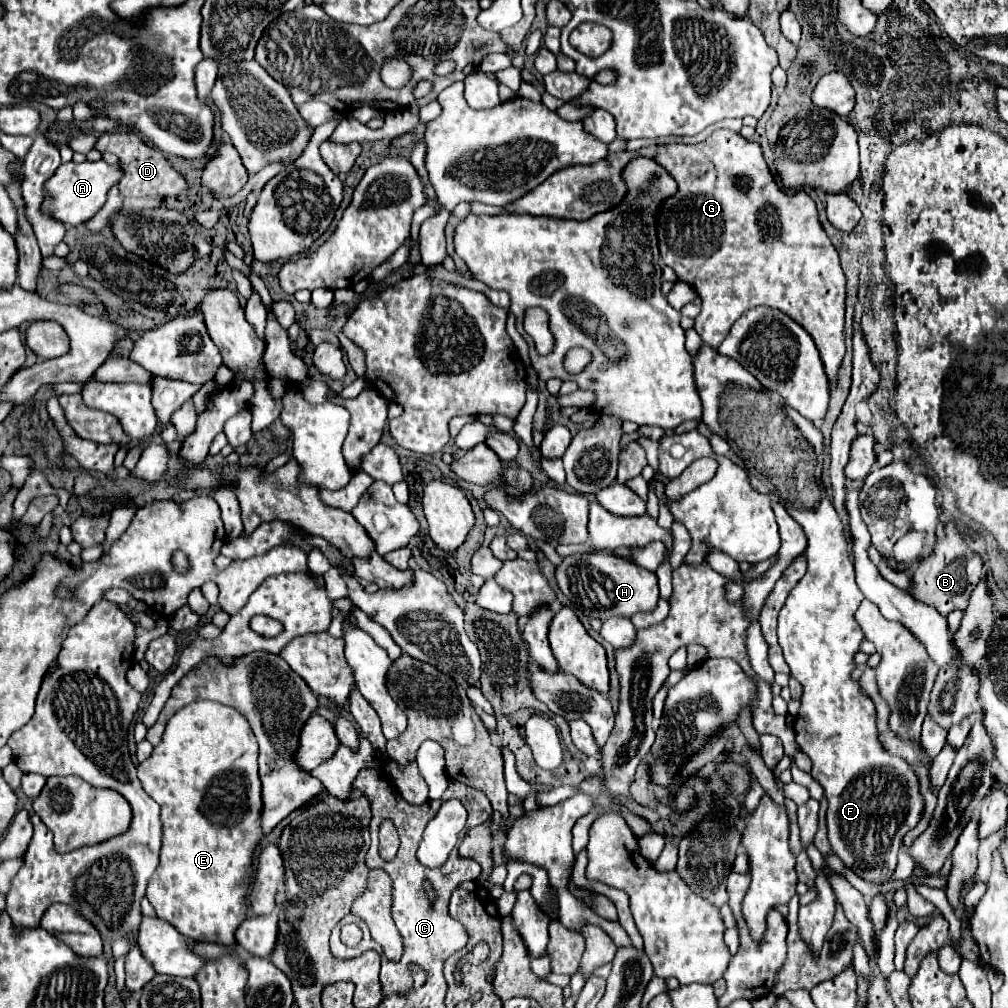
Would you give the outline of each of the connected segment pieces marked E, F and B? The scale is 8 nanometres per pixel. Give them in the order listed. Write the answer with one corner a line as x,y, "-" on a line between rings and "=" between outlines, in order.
195,702
185,708
181,708
169,722
163,732
161,742
153,748
153,754
137,766
139,780
145,788
145,792
161,806
161,822
163,822
163,846
161,846
161,862
157,872
151,876
147,886
147,898
153,904
157,916
161,920
171,922
181,934
187,934
197,940
205,942
217,942
217,944
235,944
233,932
243,922
247,912
247,892
249,892
249,878
251,878
251,862
253,852
259,846
263,832
259,826
259,810
261,810
261,782
257,776
257,738
249,726
249,722
231,706
223,706
217,702
=
703,344
697,352
697,356
693,358
693,366
695,366
695,384
697,384
697,390
699,390
699,396
701,396
701,402
703,402
703,422
719,436
723,436
733,448
739,448
741,452
741,458
745,458
745,464
749,466
751,474
757,476
765,476
767,480
773,482
773,486
777,488
777,492
783,496
783,506
787,508
787,512
801,524
805,536
807,536
807,550
805,550
805,558
807,558
807,574
801,578
801,582
791,590
785,606
781,608
779,612
779,628
777,628
777,634
779,634
779,646
783,648
783,656
785,656
785,662
789,664
791,668
791,676
795,676
801,686
803,686
803,696
801,696
801,706
799,706
799,712
797,712
797,718
795,718
795,724
793,724
793,730
795,730
795,740
797,740
797,746
801,752
805,752
811,762
813,762
813,770
811,770
811,776
823,786
825,790
825,798
829,802
829,810
827,810
827,828
829,828
829,844
831,844
831,850
843,860
843,864
853,870
861,880
869,882
869,884
883,884
883,882
889,882
891,876
893,876
893,870
895,870
895,864
897,864
897,850
901,848
901,838
903,834
907,834
917,822
919,822
919,812
923,810
923,800
921,800
921,794
919,794
919,782
917,782
917,776
913,774
911,766
907,766
907,762
903,762
901,758
895,758
895,756
889,756
883,746
879,744
877,740
877,728
875,728
875,706
871,702
871,698
867,698
859,684
855,680
851,680
851,672
855,668
855,662
853,662
853,654
859,650
861,646
861,640
865,638
859,624
855,622
853,614
857,612
859,604
863,602
863,592
859,590
857,582
855,582
855,570
853,570
853,562
849,560
849,544
845,542
845,536
843,536
843,524
829,500
829,496
825,494
825,490
821,488
821,464
823,464
823,458
821,458
821,448
823,448
823,436
821,432
815,428
813,422
809,422
807,418
803,418
799,412
795,412
793,408
789,408
781,398
779,394
771,392
771,390
765,390
757,378
753,378
737,360
729,358
729,356
723,356
719,354
715,348
=
953,524
945,526
945,540
937,542
933,548
933,554
929,558
923,558
919,566
913,568
909,594
925,602
929,606
935,606
941,614
949,614
953,610
963,610
971,598
971,592
979,584
983,576
983,560
977,552
969,550
963,542
961,534
955,530

